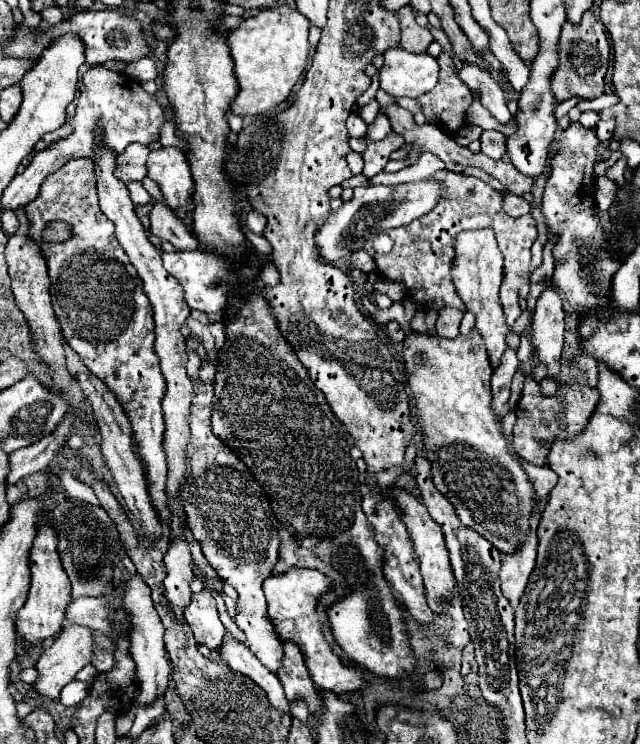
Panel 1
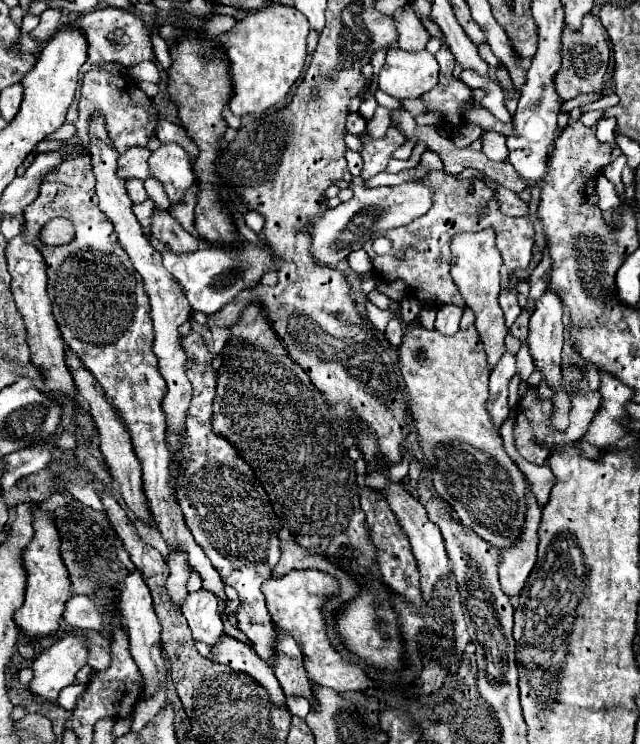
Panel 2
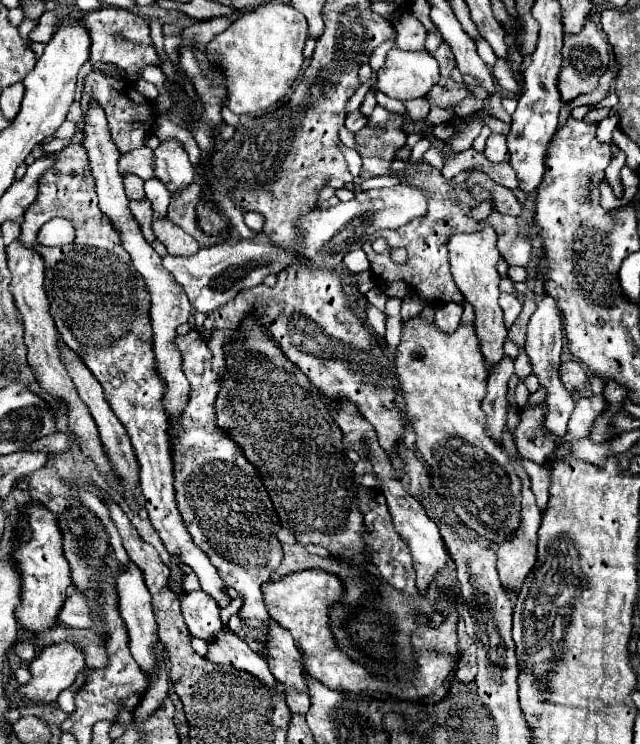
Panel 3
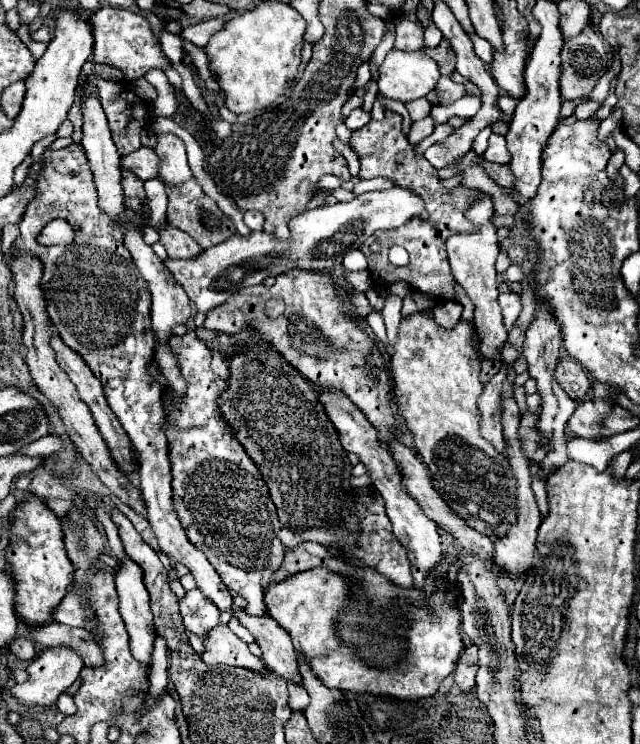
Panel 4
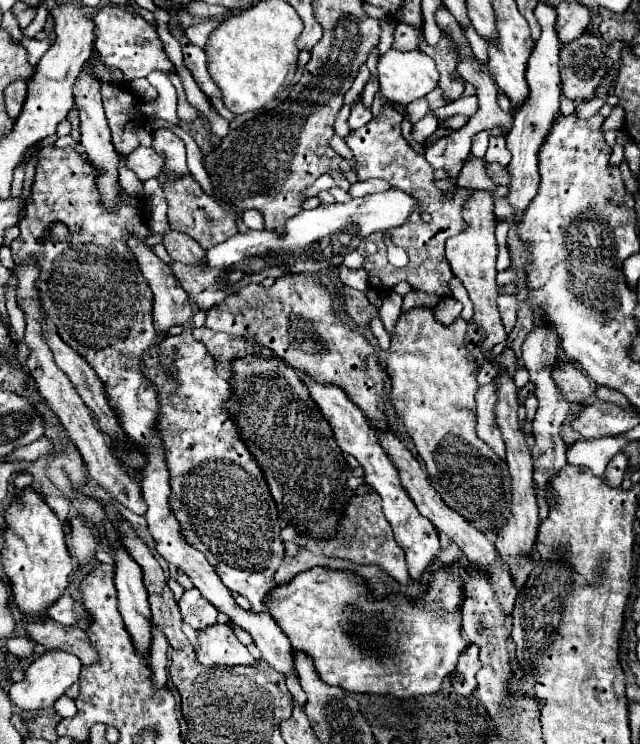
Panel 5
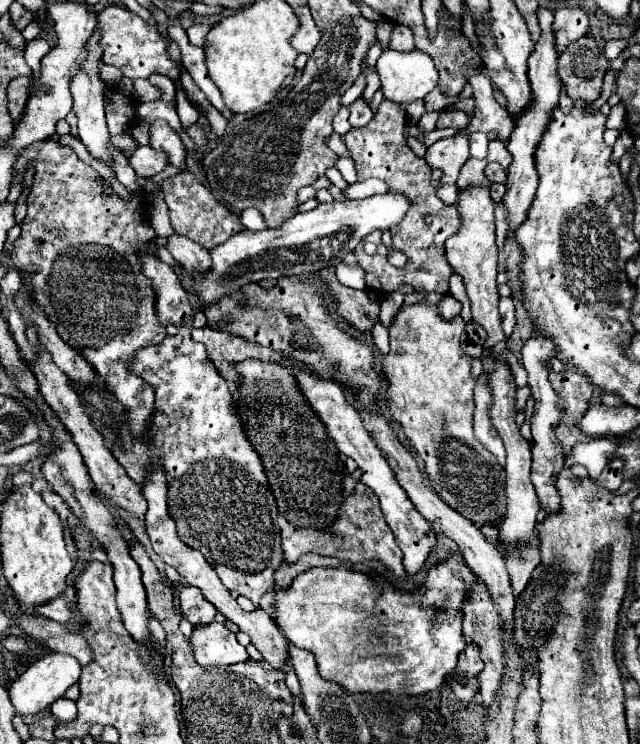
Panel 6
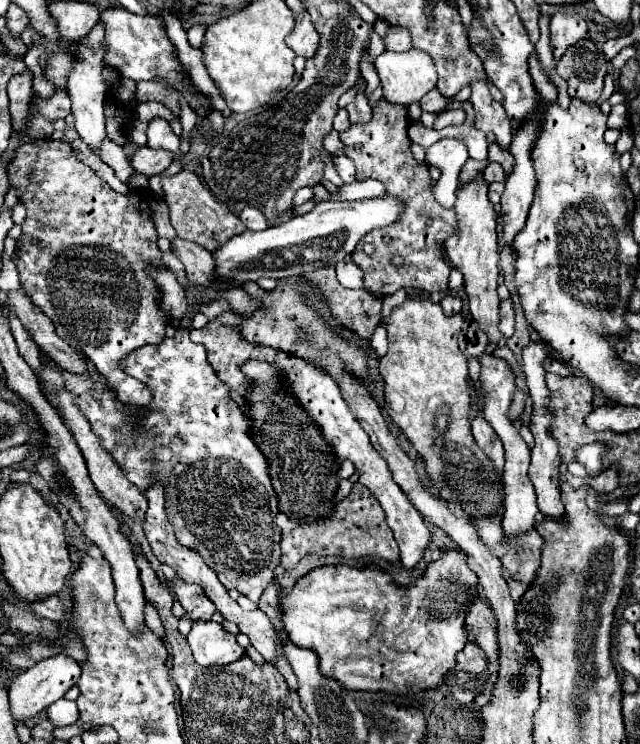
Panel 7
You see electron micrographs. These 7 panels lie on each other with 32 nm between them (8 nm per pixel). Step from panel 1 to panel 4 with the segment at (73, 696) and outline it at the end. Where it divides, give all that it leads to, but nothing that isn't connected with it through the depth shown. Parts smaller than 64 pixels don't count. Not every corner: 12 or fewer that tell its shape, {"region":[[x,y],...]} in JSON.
{"region":[[68,692],[56,700],[62,714],[76,712],[74,698]]}

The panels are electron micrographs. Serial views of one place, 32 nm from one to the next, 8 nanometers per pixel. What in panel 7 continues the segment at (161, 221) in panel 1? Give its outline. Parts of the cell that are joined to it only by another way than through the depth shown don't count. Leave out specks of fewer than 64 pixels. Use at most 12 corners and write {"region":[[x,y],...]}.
{"region":[[172,238],[172,254],[192,284],[214,276],[214,258],[202,246]]}

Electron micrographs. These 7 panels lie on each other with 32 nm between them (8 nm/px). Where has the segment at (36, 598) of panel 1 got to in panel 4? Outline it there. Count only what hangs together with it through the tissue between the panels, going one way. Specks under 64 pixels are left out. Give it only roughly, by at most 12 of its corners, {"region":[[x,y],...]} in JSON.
{"region":[[36,496],[14,510],[6,566],[16,614],[54,622],[72,584],[58,516]]}

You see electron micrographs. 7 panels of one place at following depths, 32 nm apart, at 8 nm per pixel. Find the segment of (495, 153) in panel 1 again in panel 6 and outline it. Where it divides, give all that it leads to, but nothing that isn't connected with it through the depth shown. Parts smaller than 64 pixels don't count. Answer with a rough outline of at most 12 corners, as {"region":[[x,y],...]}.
{"region":[[500,138],[490,140],[488,160],[508,168],[512,162],[506,144]]}

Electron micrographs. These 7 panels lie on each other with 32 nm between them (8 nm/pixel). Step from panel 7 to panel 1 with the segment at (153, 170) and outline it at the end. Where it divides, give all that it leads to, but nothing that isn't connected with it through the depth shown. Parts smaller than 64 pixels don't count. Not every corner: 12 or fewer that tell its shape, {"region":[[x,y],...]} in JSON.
{"region":[[136,142],[116,158],[124,184],[146,178],[150,150]]}

